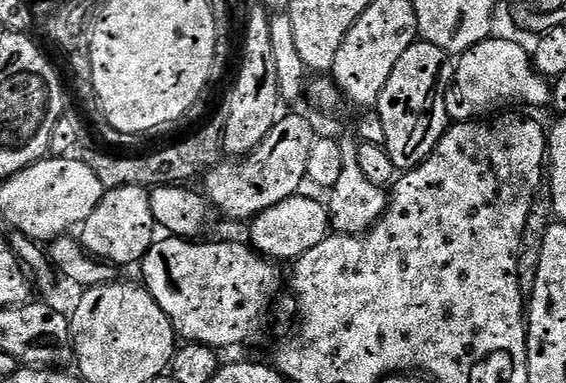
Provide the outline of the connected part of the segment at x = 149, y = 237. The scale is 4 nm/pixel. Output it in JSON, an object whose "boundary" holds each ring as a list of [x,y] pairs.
{"boundary":[[[121,185],[118,189],[107,188],[102,194],[100,203],[92,215],[80,226],[80,240],[82,248],[95,259],[101,259],[115,267],[141,262],[148,250],[154,246],[156,240],[156,222],[153,215],[151,190],[140,185]]]}

